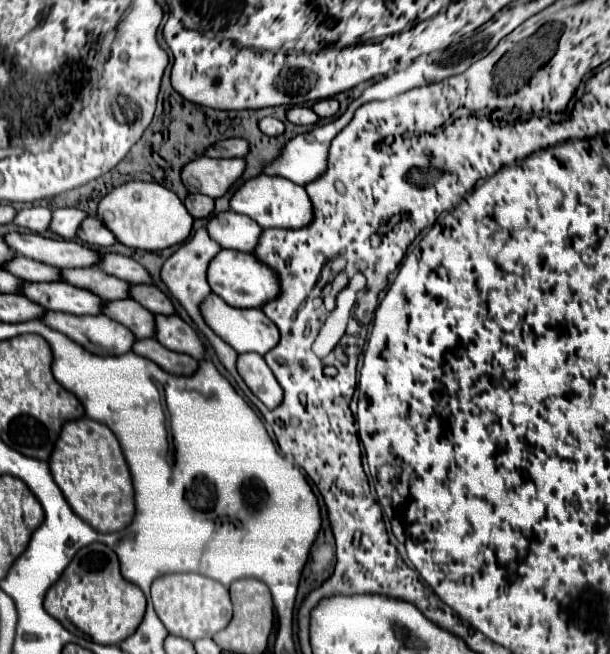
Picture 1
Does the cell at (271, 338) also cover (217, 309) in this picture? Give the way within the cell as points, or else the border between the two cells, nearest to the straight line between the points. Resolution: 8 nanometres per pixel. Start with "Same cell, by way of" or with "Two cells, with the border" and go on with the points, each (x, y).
Same cell, by way of (263, 346)

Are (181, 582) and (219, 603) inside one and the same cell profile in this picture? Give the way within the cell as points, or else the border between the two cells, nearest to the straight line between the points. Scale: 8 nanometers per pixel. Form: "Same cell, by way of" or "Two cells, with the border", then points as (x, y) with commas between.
Same cell, by way of (203, 611)

